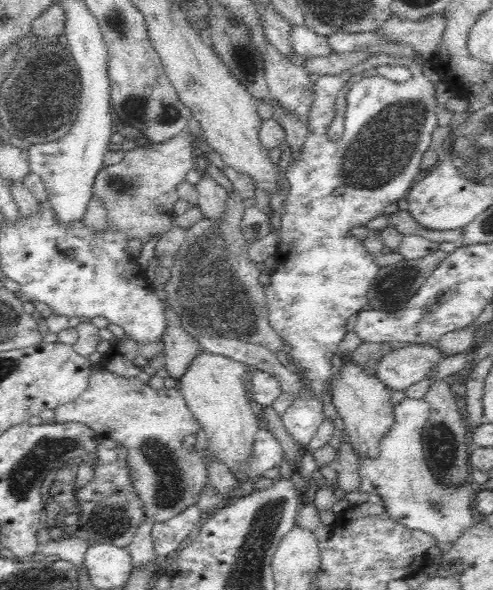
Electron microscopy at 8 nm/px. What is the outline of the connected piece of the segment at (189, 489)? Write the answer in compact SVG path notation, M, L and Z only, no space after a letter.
M92 367L86 390L73 401L55 408L55 416L51 422L84 424L96 435L102 434L104 438L112 439L127 448L127 466L133 487L143 502L145 516L155 523L170 520L186 507L196 505L202 489L208 484L206 460L208 457L215 459L215 456L209 447L201 451L192 451L192 449L182 446L182 439L189 435L195 435L201 429L201 425L188 408L182 391L175 387L153 389L148 384L142 383L138 377L124 377Z

